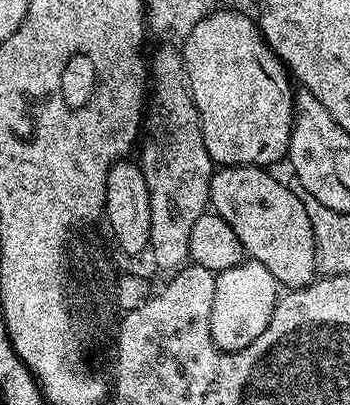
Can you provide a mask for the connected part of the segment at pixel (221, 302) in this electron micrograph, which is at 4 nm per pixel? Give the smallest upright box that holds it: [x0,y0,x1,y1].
[210,258,280,351]

